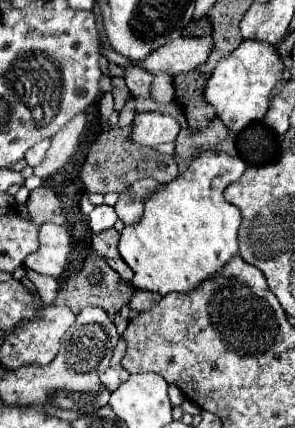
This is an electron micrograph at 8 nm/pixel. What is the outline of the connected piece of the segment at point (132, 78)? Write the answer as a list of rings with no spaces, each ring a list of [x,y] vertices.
[[[101,48],[101,54],[109,62],[115,62],[115,64],[119,64],[125,70],[125,82],[127,82],[127,86],[129,86],[133,96],[149,96],[149,86],[153,82],[153,74],[151,72],[145,72],[143,68],[135,66],[133,62],[129,62],[127,58],[123,58],[121,54],[117,54],[113,50]]]

